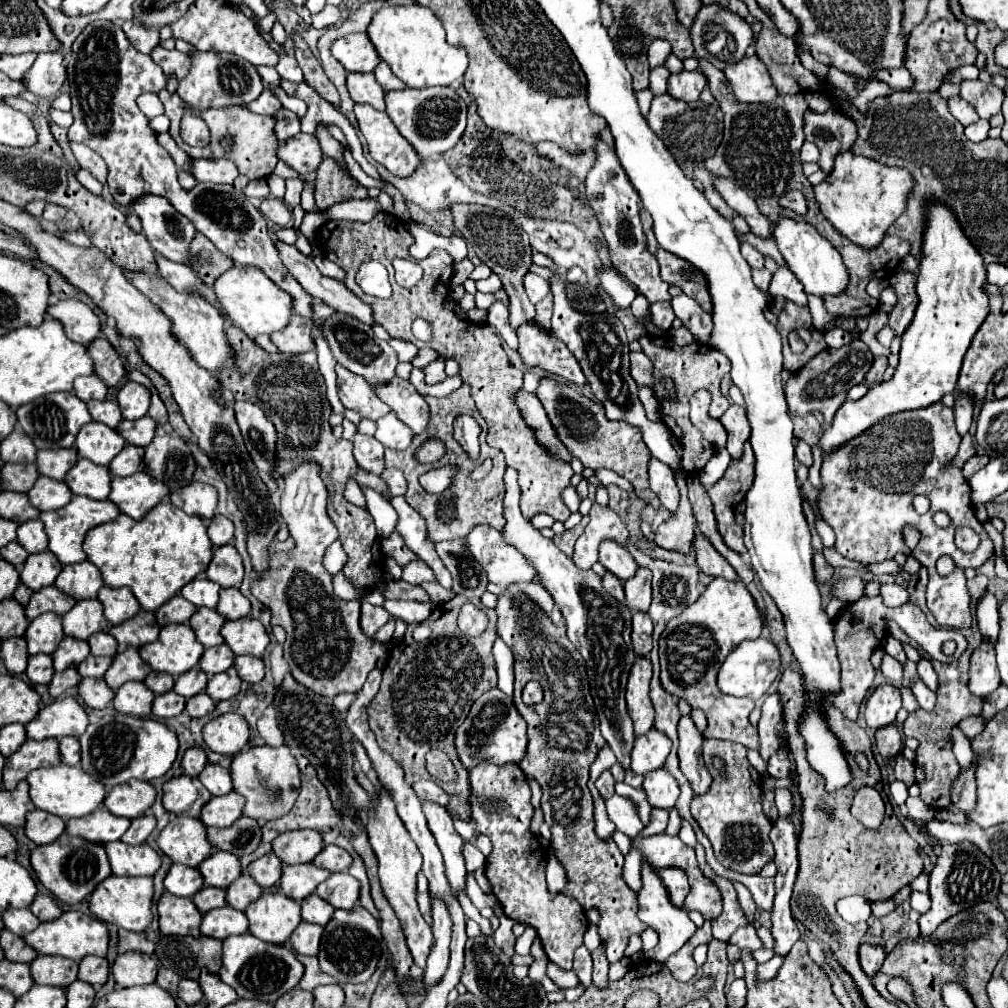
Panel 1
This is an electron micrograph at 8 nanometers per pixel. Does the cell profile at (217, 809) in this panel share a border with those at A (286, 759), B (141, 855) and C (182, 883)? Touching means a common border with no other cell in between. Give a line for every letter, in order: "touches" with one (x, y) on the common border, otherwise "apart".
A: touches (243, 799)
B: apart
C: apart

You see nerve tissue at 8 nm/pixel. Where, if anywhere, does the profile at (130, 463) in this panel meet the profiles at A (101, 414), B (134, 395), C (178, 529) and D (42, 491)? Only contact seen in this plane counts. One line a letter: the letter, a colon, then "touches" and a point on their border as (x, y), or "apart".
A: apart
B: apart
C: apart
D: apart

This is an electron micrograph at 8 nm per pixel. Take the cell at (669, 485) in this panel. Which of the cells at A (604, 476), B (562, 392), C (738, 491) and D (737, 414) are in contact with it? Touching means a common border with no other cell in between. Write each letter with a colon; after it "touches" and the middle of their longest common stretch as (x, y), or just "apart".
A: apart
B: touches (648, 483)
C: apart
D: apart

